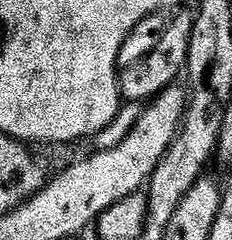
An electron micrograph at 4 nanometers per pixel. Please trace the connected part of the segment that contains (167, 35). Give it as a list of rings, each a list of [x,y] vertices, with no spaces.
[[[152,16],[146,18],[136,26],[134,32],[127,37],[127,42],[119,53],[119,88],[124,99],[132,98],[139,102],[142,98],[154,99],[172,85],[171,81],[187,66],[188,57],[188,31],[182,30],[175,22],[162,22],[162,17]]]

